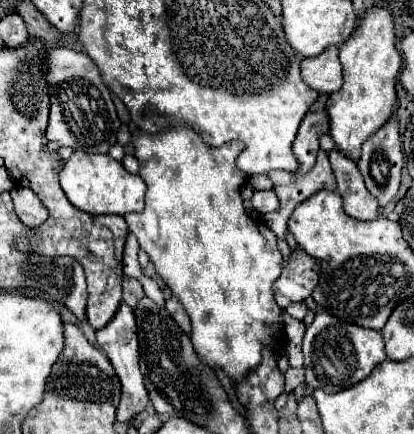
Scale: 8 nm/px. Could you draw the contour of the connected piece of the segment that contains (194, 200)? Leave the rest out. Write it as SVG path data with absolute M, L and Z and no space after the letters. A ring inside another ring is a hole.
M168 128L166 132L160 134L148 134L148 132L140 132L140 136L132 138L132 144L136 148L136 158L140 162L140 178L144 178L148 190L146 190L146 208L140 214L126 214L124 220L128 222L130 232L138 238L140 248L150 256L156 274L162 278L162 284L168 286L172 290L174 298L180 298L180 304L184 306L186 314L190 316L190 324L192 324L192 332L190 332L190 340L192 346L196 350L196 356L200 358L200 362L204 362L212 372L222 370L226 376L230 376L232 384L236 382L244 382L244 376L248 376L248 372L252 372L264 356L264 350L270 350L274 354L282 349L284 343L284 329L280 318L282 309L272 294L272 286L276 282L276 278L280 278L280 270L282 270L282 254L278 250L278 238L272 234L272 230L268 232L266 228L262 228L256 220L250 220L246 216L246 210L242 206L242 198L240 198L240 186L246 182L246 174L240 172L234 164L236 156L242 150L240 142L226 142L220 148L208 148L200 136L196 132L192 132L190 128ZM266 320L272 320L272 324L266 324Z

